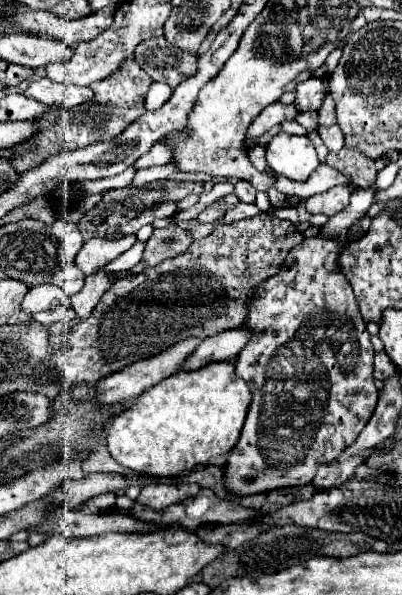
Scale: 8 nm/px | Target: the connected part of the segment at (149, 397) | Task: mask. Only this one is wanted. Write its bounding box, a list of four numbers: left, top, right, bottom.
[108,361,252,477]

